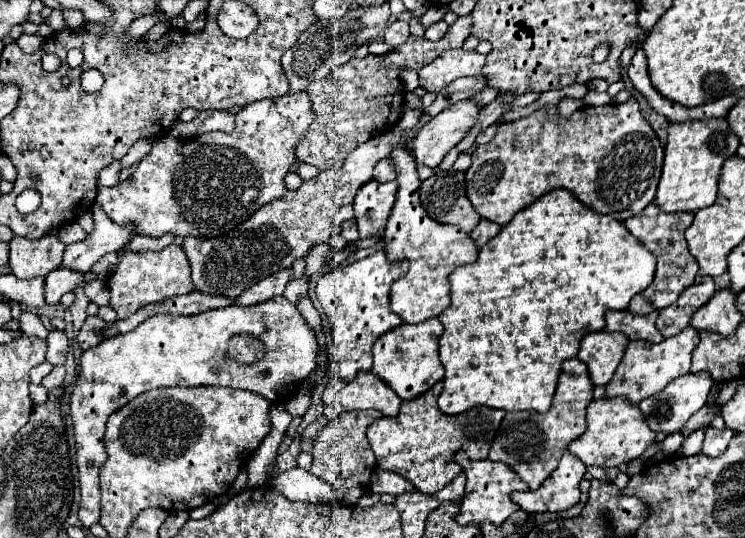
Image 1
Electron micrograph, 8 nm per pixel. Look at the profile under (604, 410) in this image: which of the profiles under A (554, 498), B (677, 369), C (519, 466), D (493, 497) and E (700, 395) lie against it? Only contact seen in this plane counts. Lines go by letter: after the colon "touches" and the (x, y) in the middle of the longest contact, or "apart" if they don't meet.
A: touches (577, 457)
B: touches (624, 398)
C: touches (586, 426)
D: apart
E: touches (645, 419)

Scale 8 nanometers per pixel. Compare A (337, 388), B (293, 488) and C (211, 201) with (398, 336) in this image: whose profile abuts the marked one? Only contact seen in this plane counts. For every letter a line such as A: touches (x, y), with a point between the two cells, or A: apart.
A: touches (387, 385)
B: apart
C: apart

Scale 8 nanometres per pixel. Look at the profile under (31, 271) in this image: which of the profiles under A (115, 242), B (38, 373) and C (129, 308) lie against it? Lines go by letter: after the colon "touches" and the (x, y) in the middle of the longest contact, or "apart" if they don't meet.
A: touches (62, 255)
B: apart
C: apart

